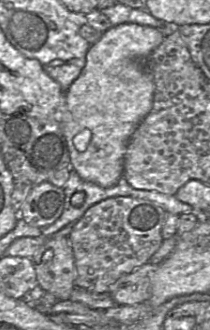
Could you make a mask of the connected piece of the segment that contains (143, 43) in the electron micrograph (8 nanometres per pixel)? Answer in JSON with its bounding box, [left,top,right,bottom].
[61,23,164,188]

